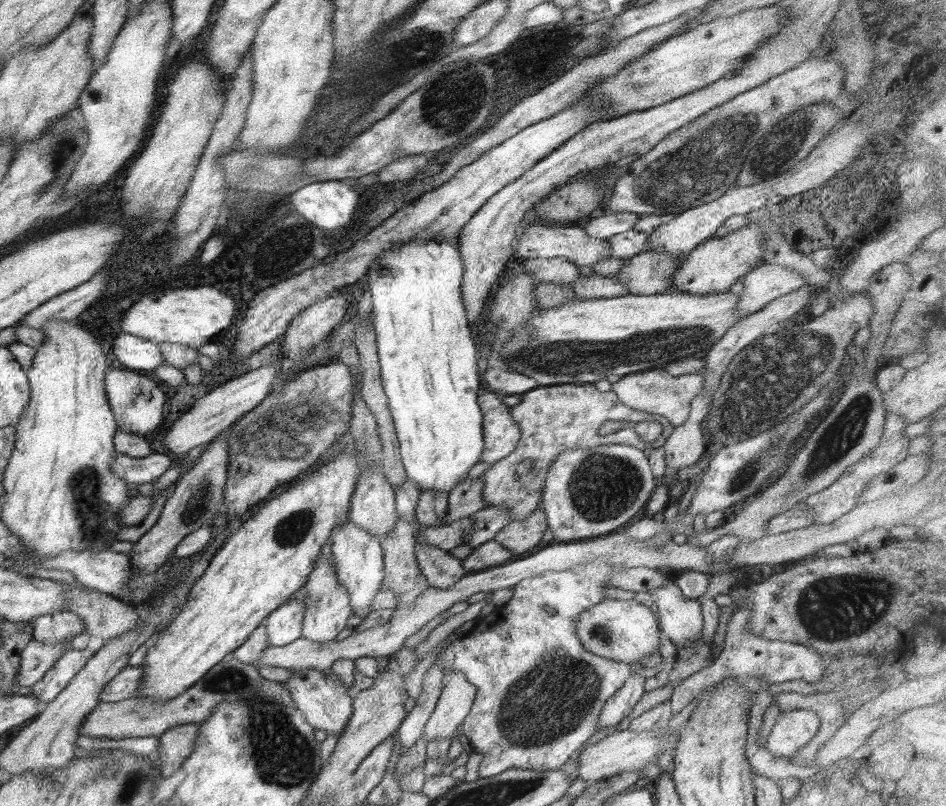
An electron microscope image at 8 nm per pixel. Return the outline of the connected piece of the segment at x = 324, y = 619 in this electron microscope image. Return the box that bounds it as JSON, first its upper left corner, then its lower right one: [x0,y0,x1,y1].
[301,556,354,642]

